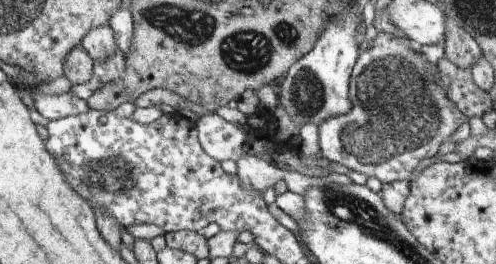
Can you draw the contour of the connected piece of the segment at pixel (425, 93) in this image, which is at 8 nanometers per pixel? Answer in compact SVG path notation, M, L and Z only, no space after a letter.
M378 32L374 45L358 57L358 64L353 68L353 76L349 82L349 95L350 100L353 101L350 113L340 115L334 119L326 119L322 125L319 125L318 141L321 155L329 162L339 163L352 171L366 175L371 180L371 184L381 187L388 186L396 181L414 180L414 175L418 175L418 171L422 171L422 163L426 163L426 159L436 157L444 139L450 137L465 120L468 120L463 113L460 113L456 104L448 99L445 89L436 81L436 75L432 73L432 64L428 63L428 60L420 55L420 52L416 53L416 49L412 51L412 47L408 45L408 39L398 39L398 37L392 37L388 33Z

